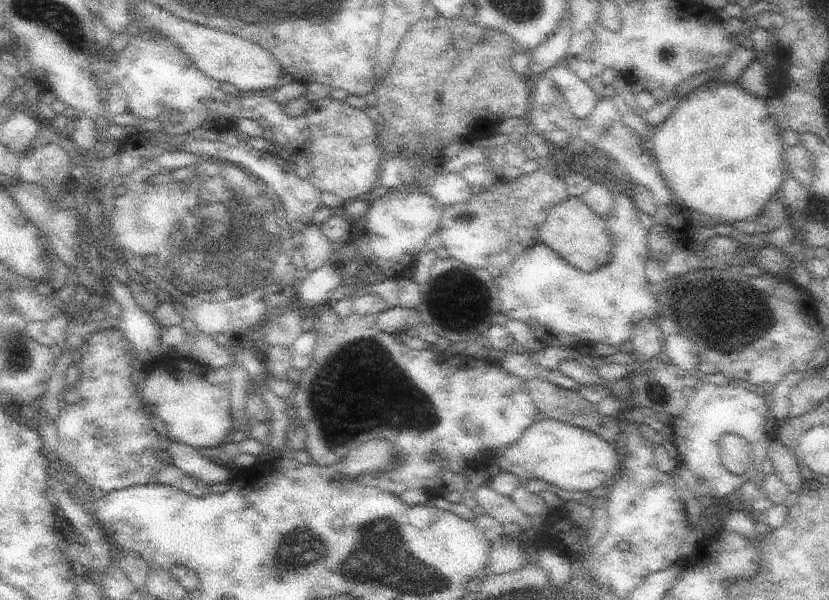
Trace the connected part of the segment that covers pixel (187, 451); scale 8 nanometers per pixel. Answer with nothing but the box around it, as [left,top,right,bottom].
[166,441,232,486]

